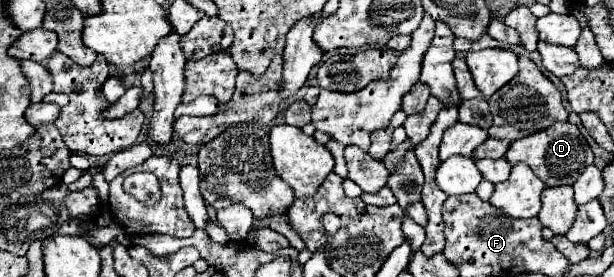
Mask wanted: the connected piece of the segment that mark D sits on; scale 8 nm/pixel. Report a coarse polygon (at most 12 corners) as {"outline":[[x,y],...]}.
{"outline":[[555,122],[515,140],[505,158],[547,186],[573,184],[593,164],[577,126]]}

